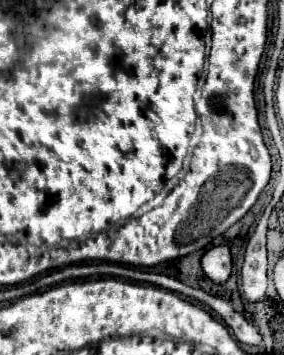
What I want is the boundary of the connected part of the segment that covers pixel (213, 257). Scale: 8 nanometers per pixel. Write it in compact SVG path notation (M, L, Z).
M214 246L202 256L202 270L206 278L216 284L224 284L232 272L232 256L228 246Z

